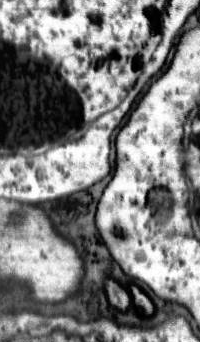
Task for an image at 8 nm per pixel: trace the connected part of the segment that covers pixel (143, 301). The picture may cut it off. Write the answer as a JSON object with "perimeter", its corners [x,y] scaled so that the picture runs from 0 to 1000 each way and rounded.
{"perimeter":[[[650,833],[640,851],[655,860],[665,892],[710,909],[725,924],[760,924],[775,915],[775,895],[760,877],[685,836]]]}

